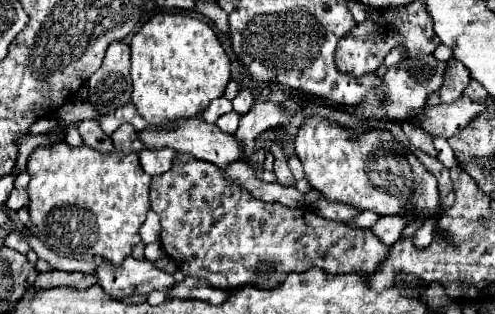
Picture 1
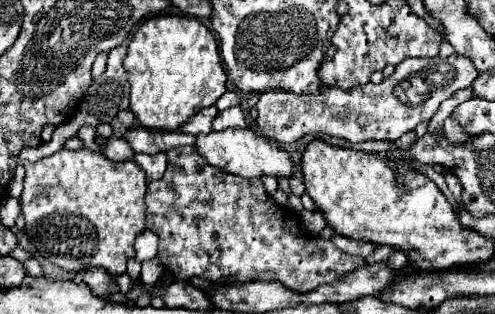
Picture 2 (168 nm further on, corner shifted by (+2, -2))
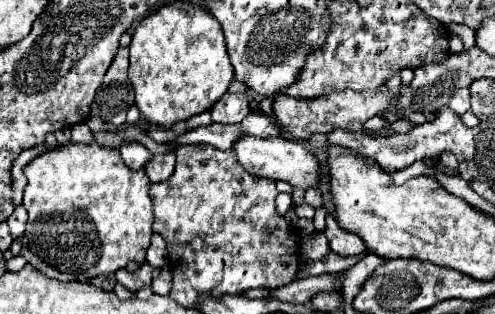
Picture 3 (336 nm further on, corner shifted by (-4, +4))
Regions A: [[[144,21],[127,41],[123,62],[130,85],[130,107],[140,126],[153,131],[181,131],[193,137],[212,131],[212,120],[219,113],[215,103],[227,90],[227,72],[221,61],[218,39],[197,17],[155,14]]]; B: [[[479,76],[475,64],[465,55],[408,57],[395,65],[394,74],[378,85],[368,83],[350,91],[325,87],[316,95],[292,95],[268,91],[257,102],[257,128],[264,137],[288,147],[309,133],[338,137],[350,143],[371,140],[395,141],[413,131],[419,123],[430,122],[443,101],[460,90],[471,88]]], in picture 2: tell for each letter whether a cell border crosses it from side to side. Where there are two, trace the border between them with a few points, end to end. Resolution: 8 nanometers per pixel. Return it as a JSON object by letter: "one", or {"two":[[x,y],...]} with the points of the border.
{"A":{"two":[[214,105],[211,104],[200,108],[179,127],[179,130]]},"B":"one"}

